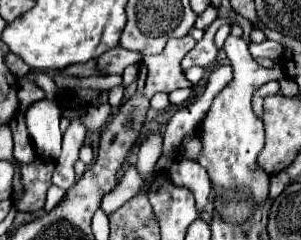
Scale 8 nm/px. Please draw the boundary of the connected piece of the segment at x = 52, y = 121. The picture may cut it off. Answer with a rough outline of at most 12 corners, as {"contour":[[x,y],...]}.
{"contour":[[32,104],[24,116],[36,154],[58,160],[60,106]]}

